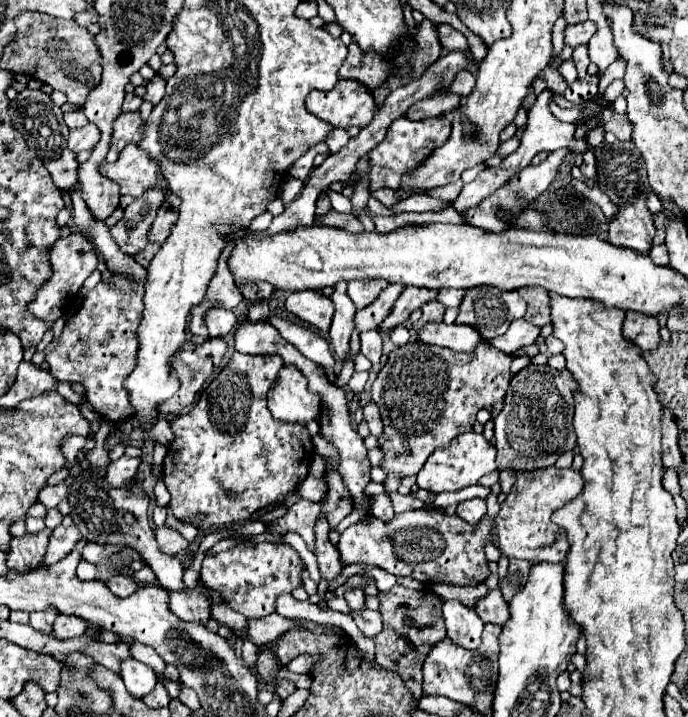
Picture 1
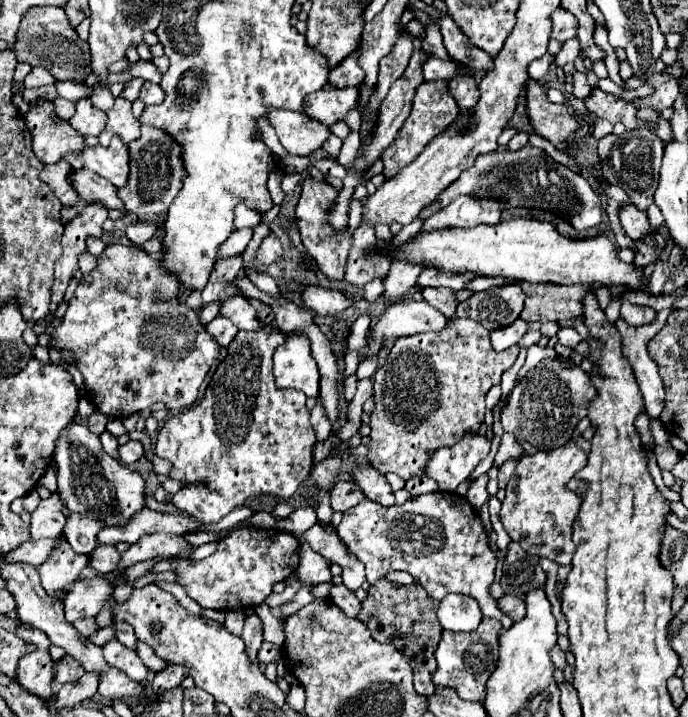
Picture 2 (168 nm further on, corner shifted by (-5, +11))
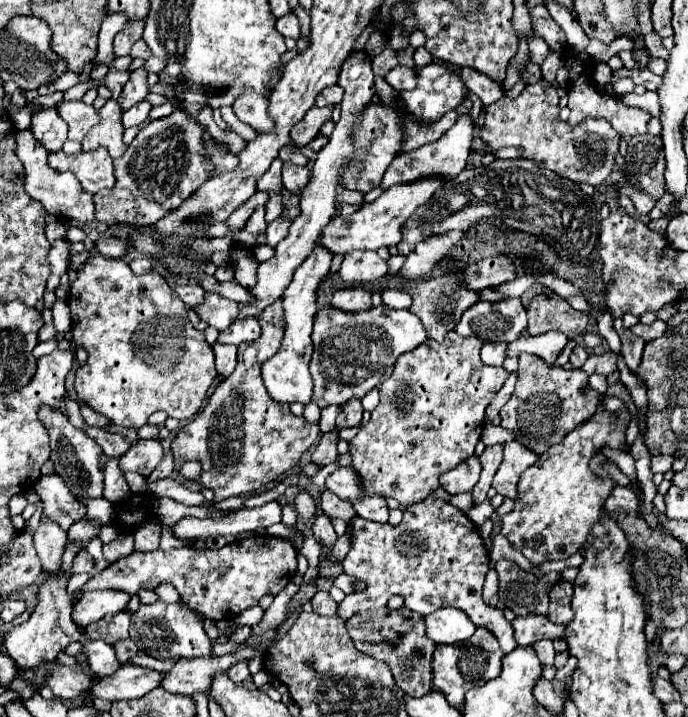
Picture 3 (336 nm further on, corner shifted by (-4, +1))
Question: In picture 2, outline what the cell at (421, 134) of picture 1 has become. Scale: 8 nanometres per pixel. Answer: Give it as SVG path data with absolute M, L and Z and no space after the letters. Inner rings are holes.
M438 80L438 82L424 82L420 84L420 88L416 90L416 96L412 100L412 112L406 118L400 134L396 136L396 140L382 152L380 160L384 162L384 176L392 178L396 176L404 166L408 166L410 162L416 160L416 156L426 148L426 144L438 136L440 132L444 132L444 128L448 128L448 124L454 122L454 118L458 116L460 108L454 102L454 98L448 94L446 82Z

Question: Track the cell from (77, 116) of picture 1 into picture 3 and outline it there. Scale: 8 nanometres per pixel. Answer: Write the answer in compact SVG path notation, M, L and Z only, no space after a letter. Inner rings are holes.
M55 108L41 110L31 118L31 132L49 152L57 152L67 140L67 122L55 114Z

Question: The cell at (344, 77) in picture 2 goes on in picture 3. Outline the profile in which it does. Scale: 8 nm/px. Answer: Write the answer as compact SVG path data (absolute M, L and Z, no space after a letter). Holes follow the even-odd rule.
M335 84L335 86L329 86L317 94L315 106L333 106L333 104L339 104L341 98L343 98L343 88Z

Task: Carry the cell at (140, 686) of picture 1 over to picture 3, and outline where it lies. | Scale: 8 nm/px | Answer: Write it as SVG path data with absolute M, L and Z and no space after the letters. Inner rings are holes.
M83 638L81 640L81 650L79 650L81 656L87 658L87 664L89 668L99 674L99 676L107 676L107 674L113 674L117 668L119 668L119 660L115 656L115 650L103 642L103 640L89 640L89 638Z

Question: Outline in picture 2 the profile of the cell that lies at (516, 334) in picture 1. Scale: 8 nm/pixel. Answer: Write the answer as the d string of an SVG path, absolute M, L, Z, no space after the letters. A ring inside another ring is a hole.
M518 318L516 322L504 326L504 328L498 328L494 332L490 332L490 340L492 340L492 346L500 352L500 350L506 350L514 344L518 344L518 340L528 332L528 322Z

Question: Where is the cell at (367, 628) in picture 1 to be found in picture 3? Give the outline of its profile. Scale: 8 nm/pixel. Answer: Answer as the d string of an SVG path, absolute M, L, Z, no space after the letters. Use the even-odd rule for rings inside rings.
M319 590L319 592L311 598L311 606L313 606L313 612L317 612L317 614L321 614L321 616L335 616L335 606L337 606L337 602L329 596L329 592Z

